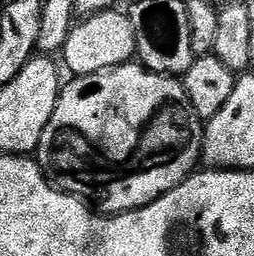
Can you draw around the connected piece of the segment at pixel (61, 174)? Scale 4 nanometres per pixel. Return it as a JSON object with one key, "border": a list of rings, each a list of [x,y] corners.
{"border":[[[130,61],[125,66],[116,66],[112,70],[73,77],[71,81],[72,83],[69,86],[67,83],[61,89],[58,104],[54,108],[54,116],[50,116],[50,124],[46,124],[46,132],[42,132],[42,140],[38,144],[34,155],[36,161],[40,163],[41,170],[44,171],[44,177],[53,186],[91,204],[99,213],[111,216],[150,205],[155,198],[160,198],[166,192],[173,190],[178,184],[186,181],[189,174],[197,169],[202,158],[205,123],[200,121],[198,112],[194,112],[194,104],[190,104],[190,96],[186,96],[186,88],[179,77],[171,74],[156,74],[154,71],[145,68],[145,66]]]}

